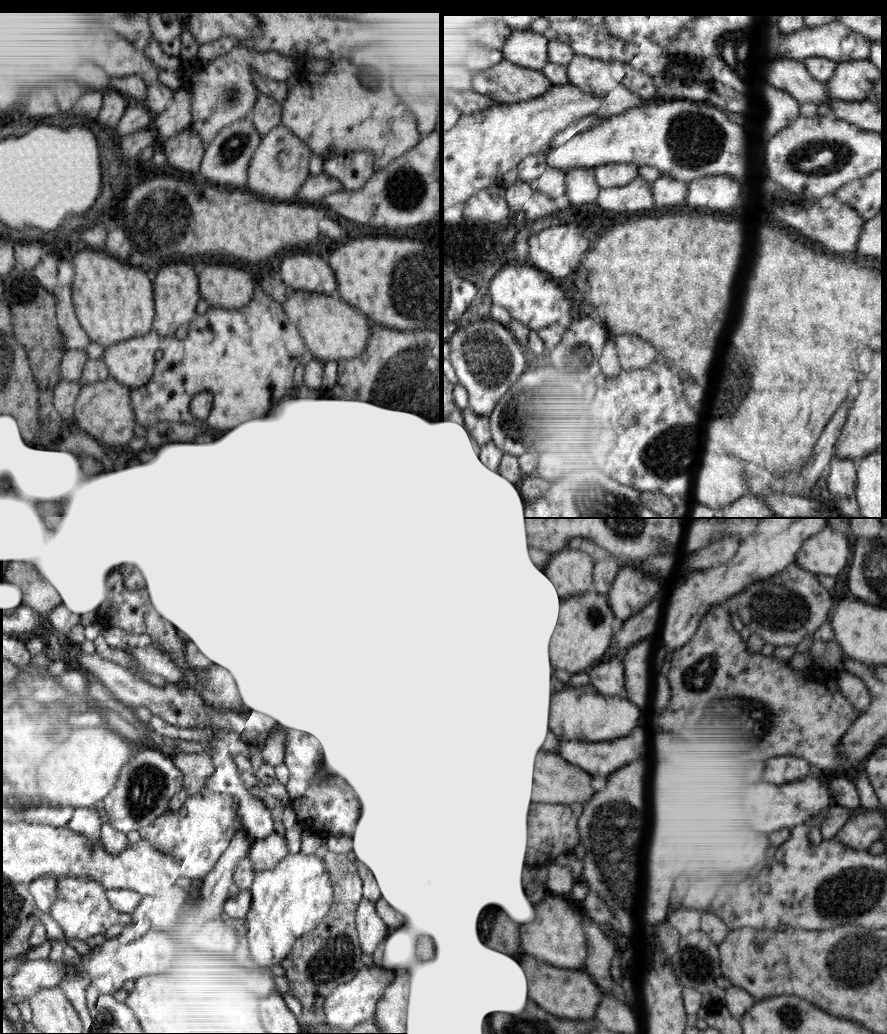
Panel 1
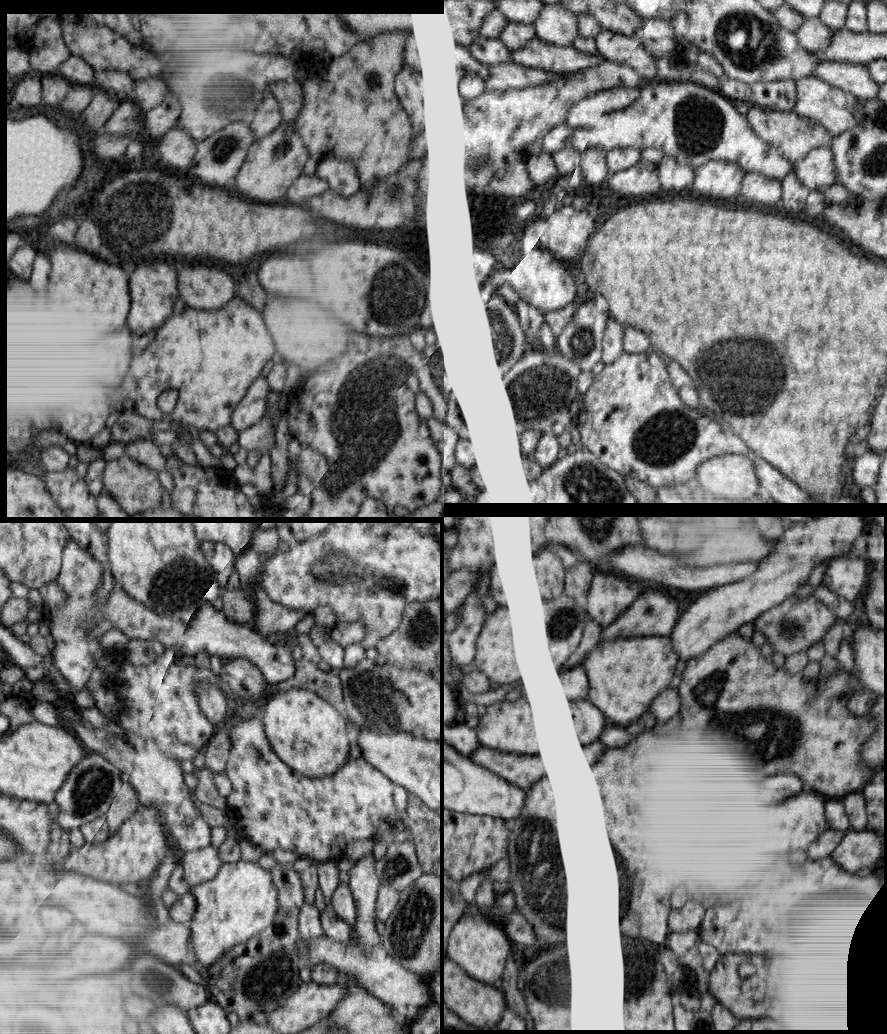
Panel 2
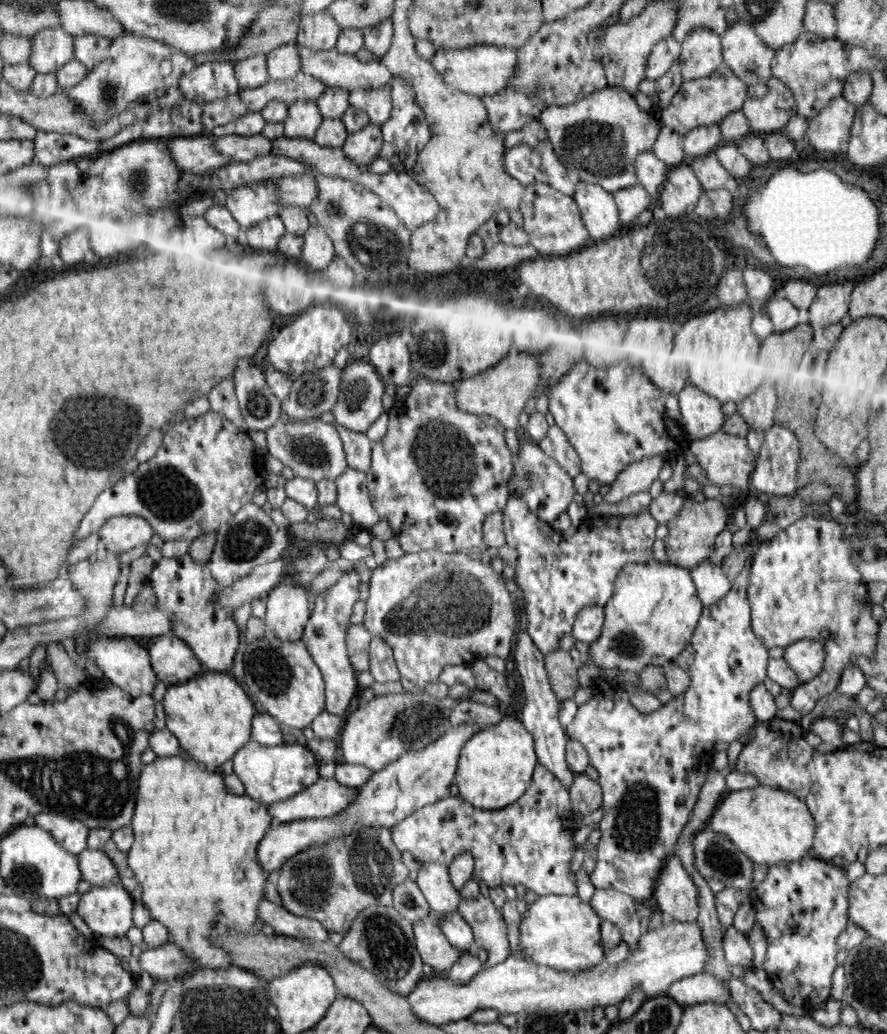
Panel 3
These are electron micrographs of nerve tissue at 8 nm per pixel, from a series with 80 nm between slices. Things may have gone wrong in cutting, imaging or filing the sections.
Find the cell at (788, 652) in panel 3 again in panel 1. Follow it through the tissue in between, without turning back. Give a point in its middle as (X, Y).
(31, 577)

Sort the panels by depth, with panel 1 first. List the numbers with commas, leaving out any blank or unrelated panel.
1, 2, 3

